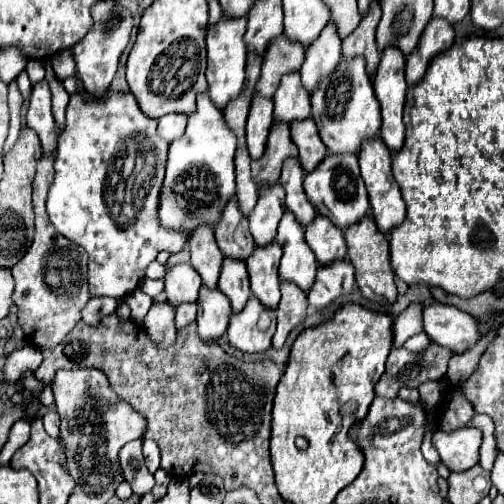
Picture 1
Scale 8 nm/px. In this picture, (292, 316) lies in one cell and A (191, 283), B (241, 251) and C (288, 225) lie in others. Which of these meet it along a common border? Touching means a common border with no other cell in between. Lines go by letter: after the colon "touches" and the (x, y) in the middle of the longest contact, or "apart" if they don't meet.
A: apart
B: apart
C: touches (295, 284)

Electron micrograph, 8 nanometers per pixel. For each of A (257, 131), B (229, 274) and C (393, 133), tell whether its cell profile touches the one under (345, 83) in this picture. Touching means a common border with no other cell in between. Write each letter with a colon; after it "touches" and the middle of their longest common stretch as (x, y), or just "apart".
A: apart
B: apart
C: touches (379, 104)

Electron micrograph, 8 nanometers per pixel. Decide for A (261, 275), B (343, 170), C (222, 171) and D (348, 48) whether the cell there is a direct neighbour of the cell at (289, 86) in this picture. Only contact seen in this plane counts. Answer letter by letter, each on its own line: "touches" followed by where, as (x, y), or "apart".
A: apart
B: apart
C: apart
D: apart

